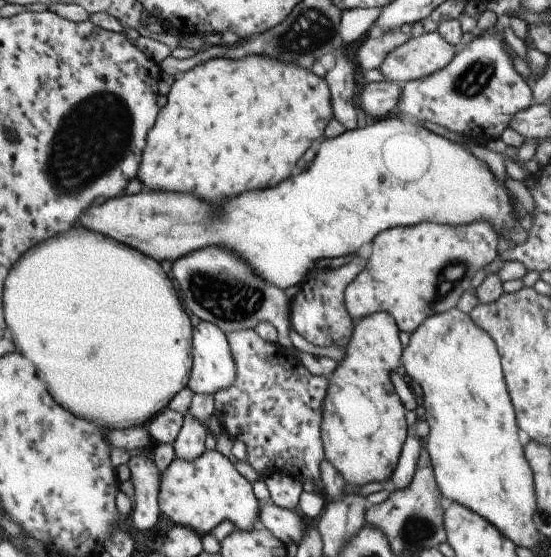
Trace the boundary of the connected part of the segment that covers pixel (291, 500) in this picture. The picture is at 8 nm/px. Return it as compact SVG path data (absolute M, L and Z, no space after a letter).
M272 473L264 477L262 483L266 485L274 505L287 510L297 509L299 495L302 491L301 482L282 473Z

